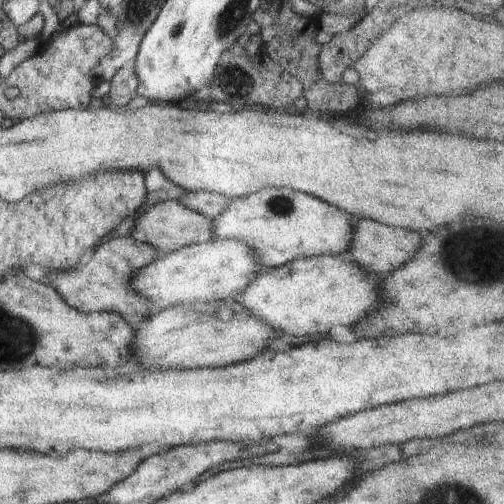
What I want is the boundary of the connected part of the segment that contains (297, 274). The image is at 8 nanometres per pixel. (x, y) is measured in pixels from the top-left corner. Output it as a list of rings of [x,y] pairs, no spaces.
[[[320,255],[297,258],[278,268],[262,271],[243,293],[235,298],[245,311],[250,311],[258,319],[270,323],[278,332],[294,336],[302,334],[326,334],[334,326],[354,328],[360,320],[369,317],[381,304],[381,290],[378,278],[369,275],[348,255]]]

